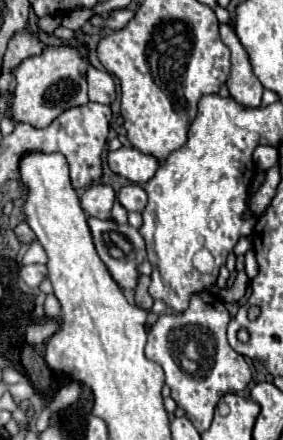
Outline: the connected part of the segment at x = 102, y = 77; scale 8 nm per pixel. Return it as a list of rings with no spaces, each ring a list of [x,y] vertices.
[[[88,66],[86,82],[88,82],[90,102],[110,104],[116,98],[116,86],[114,86],[114,80],[112,80],[112,76],[108,72],[98,70],[94,66]]]

